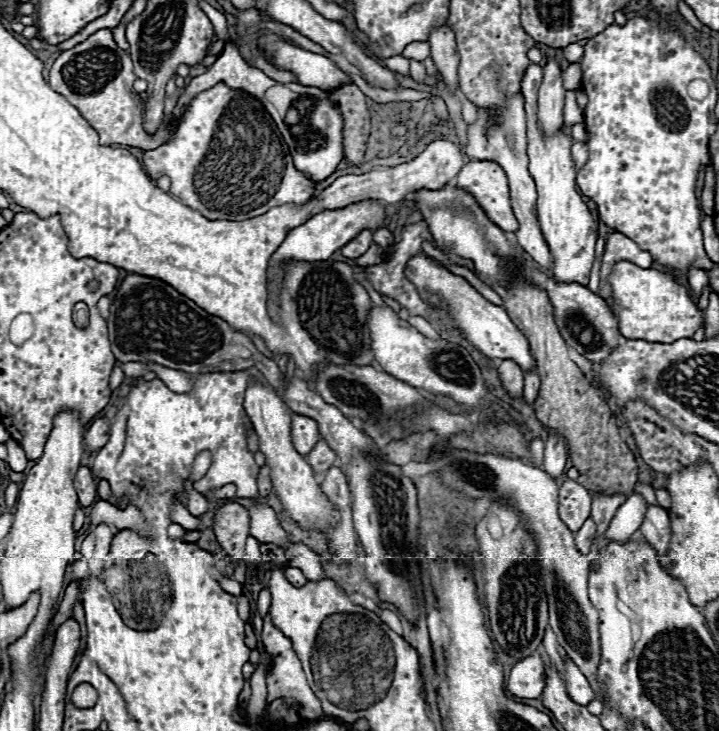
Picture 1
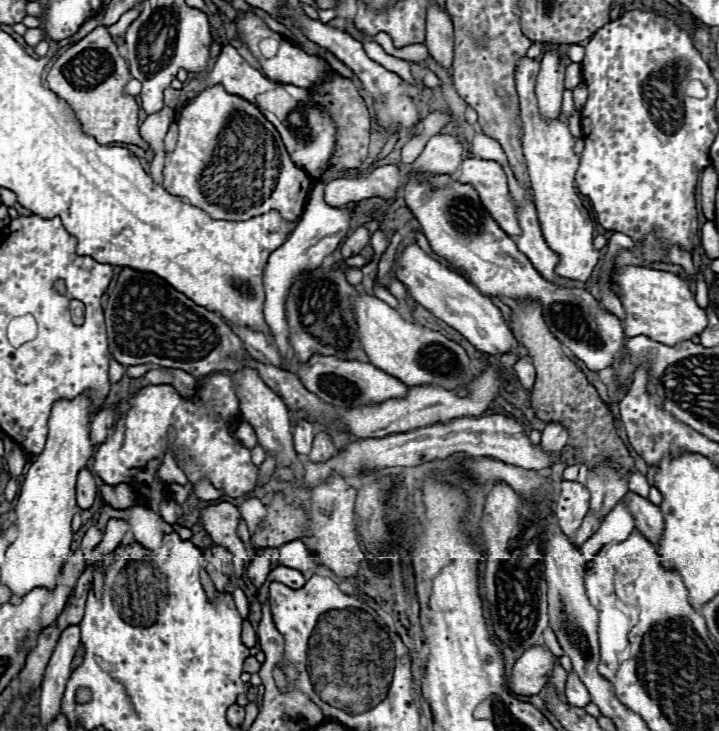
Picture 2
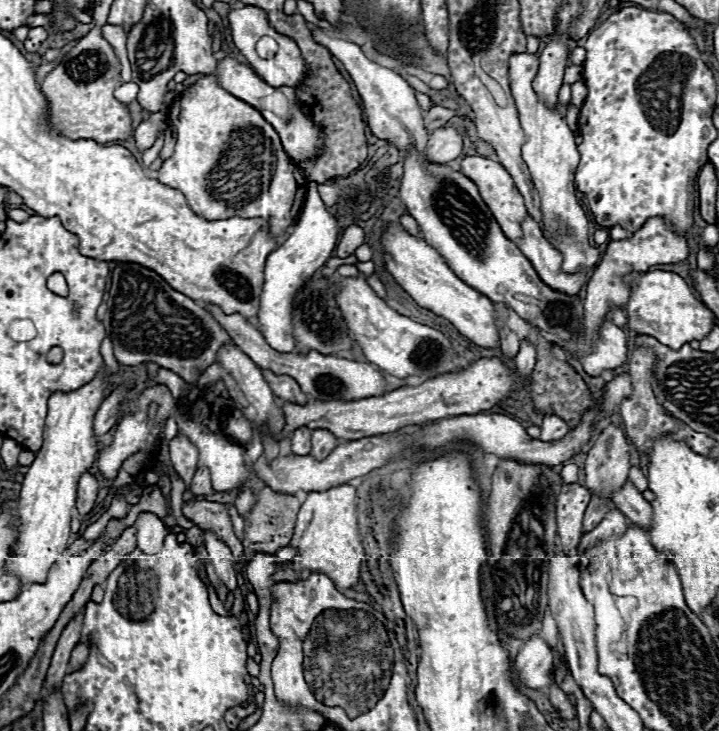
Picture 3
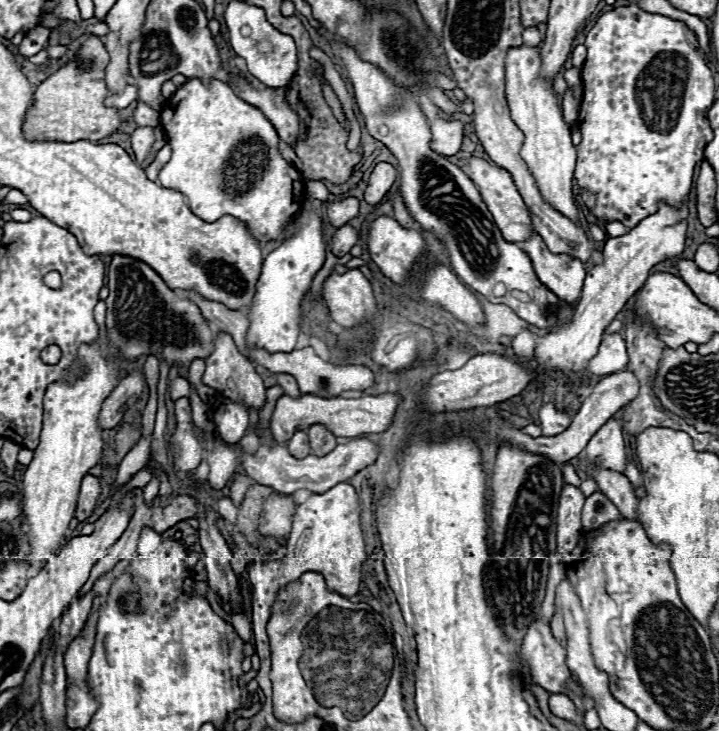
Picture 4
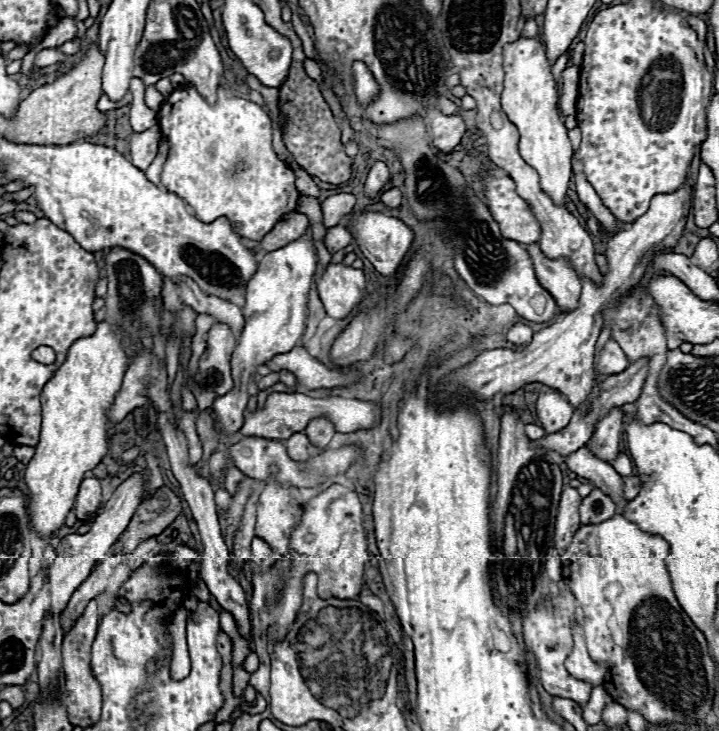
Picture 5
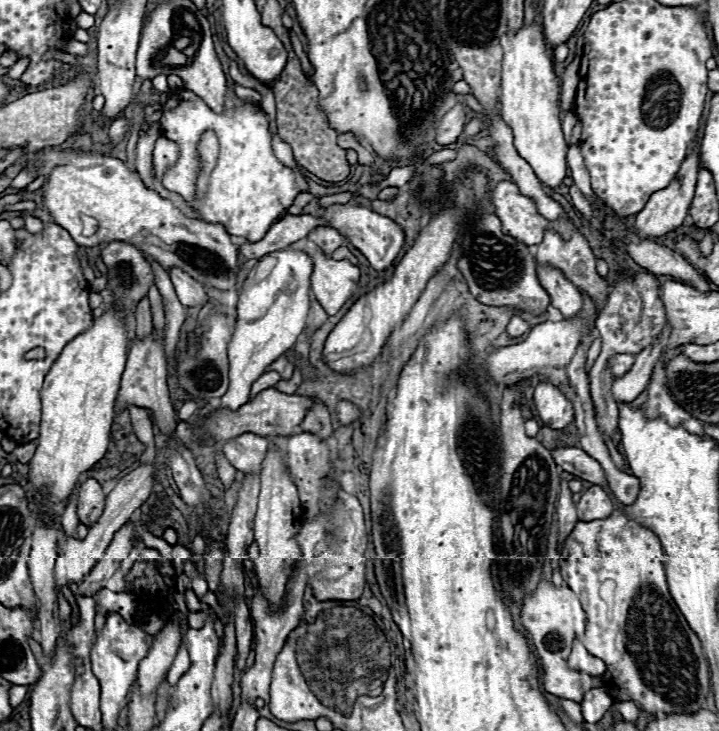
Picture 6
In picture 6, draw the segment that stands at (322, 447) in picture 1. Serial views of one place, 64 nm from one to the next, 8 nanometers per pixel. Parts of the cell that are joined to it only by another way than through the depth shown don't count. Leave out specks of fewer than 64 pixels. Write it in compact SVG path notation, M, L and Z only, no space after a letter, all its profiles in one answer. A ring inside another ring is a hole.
M308 396L308 398L314 398L314 404L308 408L304 420L300 422L300 430L306 430L320 438L332 436L332 424L330 424L330 414L326 406L316 396Z

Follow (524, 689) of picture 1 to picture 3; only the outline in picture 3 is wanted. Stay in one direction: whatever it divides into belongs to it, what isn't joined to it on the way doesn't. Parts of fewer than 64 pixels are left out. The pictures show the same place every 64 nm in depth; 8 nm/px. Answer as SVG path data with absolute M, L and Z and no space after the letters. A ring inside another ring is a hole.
M540 634L524 642L524 648L516 656L516 668L520 682L528 688L548 688L560 684L566 676L562 654L550 648Z

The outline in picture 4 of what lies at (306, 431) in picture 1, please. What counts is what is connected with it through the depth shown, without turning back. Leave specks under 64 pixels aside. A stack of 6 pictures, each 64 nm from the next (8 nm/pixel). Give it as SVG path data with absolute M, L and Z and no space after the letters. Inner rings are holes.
M298 430L288 440L288 450L290 454L294 454L294 458L306 458L306 454L312 454L312 448L308 444L308 434L304 430Z

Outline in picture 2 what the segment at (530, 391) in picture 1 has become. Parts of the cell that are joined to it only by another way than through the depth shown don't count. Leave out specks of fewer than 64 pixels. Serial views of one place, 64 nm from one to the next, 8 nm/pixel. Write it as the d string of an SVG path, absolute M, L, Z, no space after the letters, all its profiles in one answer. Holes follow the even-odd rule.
M526 354L522 356L516 364L514 364L514 372L518 376L518 380L522 382L522 386L526 390L532 390L534 386L534 378L536 378L536 370L534 370L534 364L532 364L532 358Z

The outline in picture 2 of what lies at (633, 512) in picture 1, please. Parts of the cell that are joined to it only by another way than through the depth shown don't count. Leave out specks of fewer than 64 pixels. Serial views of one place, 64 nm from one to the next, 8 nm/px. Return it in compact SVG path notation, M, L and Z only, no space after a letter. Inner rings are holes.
M624 504L614 506L614 510L610 510L610 514L604 518L604 522L600 524L598 532L594 532L580 548L580 554L584 558L594 556L606 542L622 542L626 540L634 530L634 518L630 516L628 508Z

